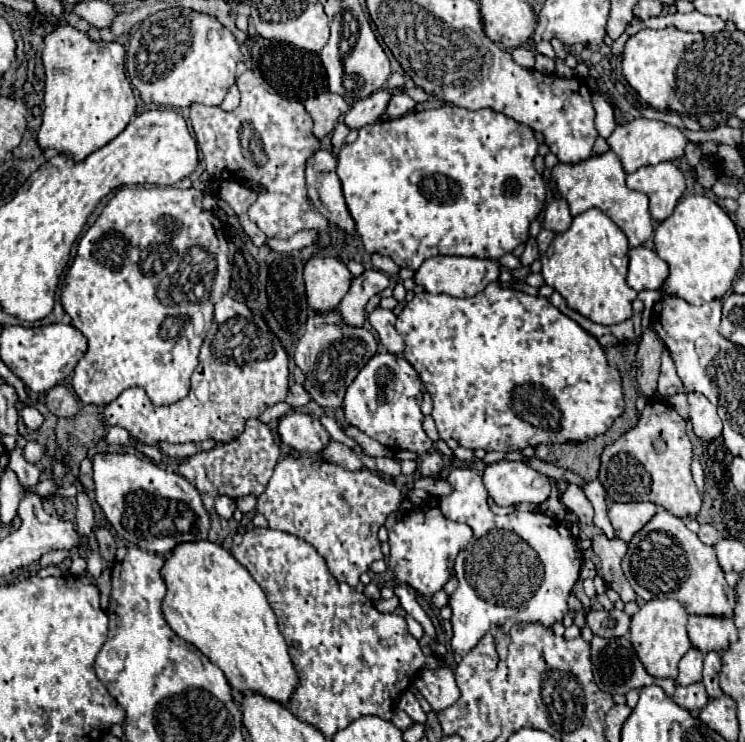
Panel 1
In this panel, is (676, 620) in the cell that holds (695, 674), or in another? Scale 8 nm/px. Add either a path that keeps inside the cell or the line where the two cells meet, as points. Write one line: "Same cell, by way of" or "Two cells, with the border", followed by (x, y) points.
Two cells, with the border (674, 680), (678, 676), (678, 663), (680, 662), (680, 659), (682, 659), (682, 657), (684, 657), (684, 655), (692, 648)

